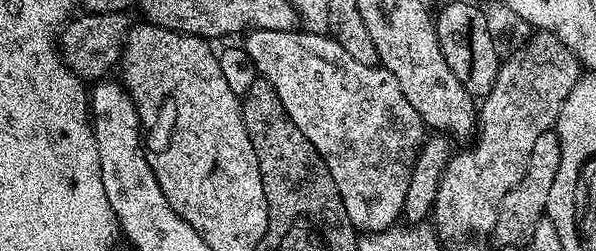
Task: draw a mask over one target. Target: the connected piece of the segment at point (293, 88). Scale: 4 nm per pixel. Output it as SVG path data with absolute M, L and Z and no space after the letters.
M258 28L244 37L243 47L253 60L260 79L267 81L279 94L291 120L307 134L311 146L319 150L354 228L365 234L382 232L384 228L392 227L402 215L411 170L427 139L427 126L419 118L415 106L407 102L403 90L399 90L395 74L380 66L363 66L363 62L355 62L355 58L328 34L316 36L313 33L316 31L301 31L276 32Z

